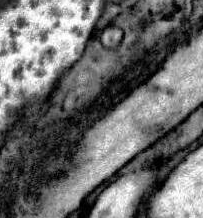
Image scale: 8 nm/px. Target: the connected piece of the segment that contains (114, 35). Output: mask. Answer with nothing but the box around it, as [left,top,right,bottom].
[101,25,123,47]

